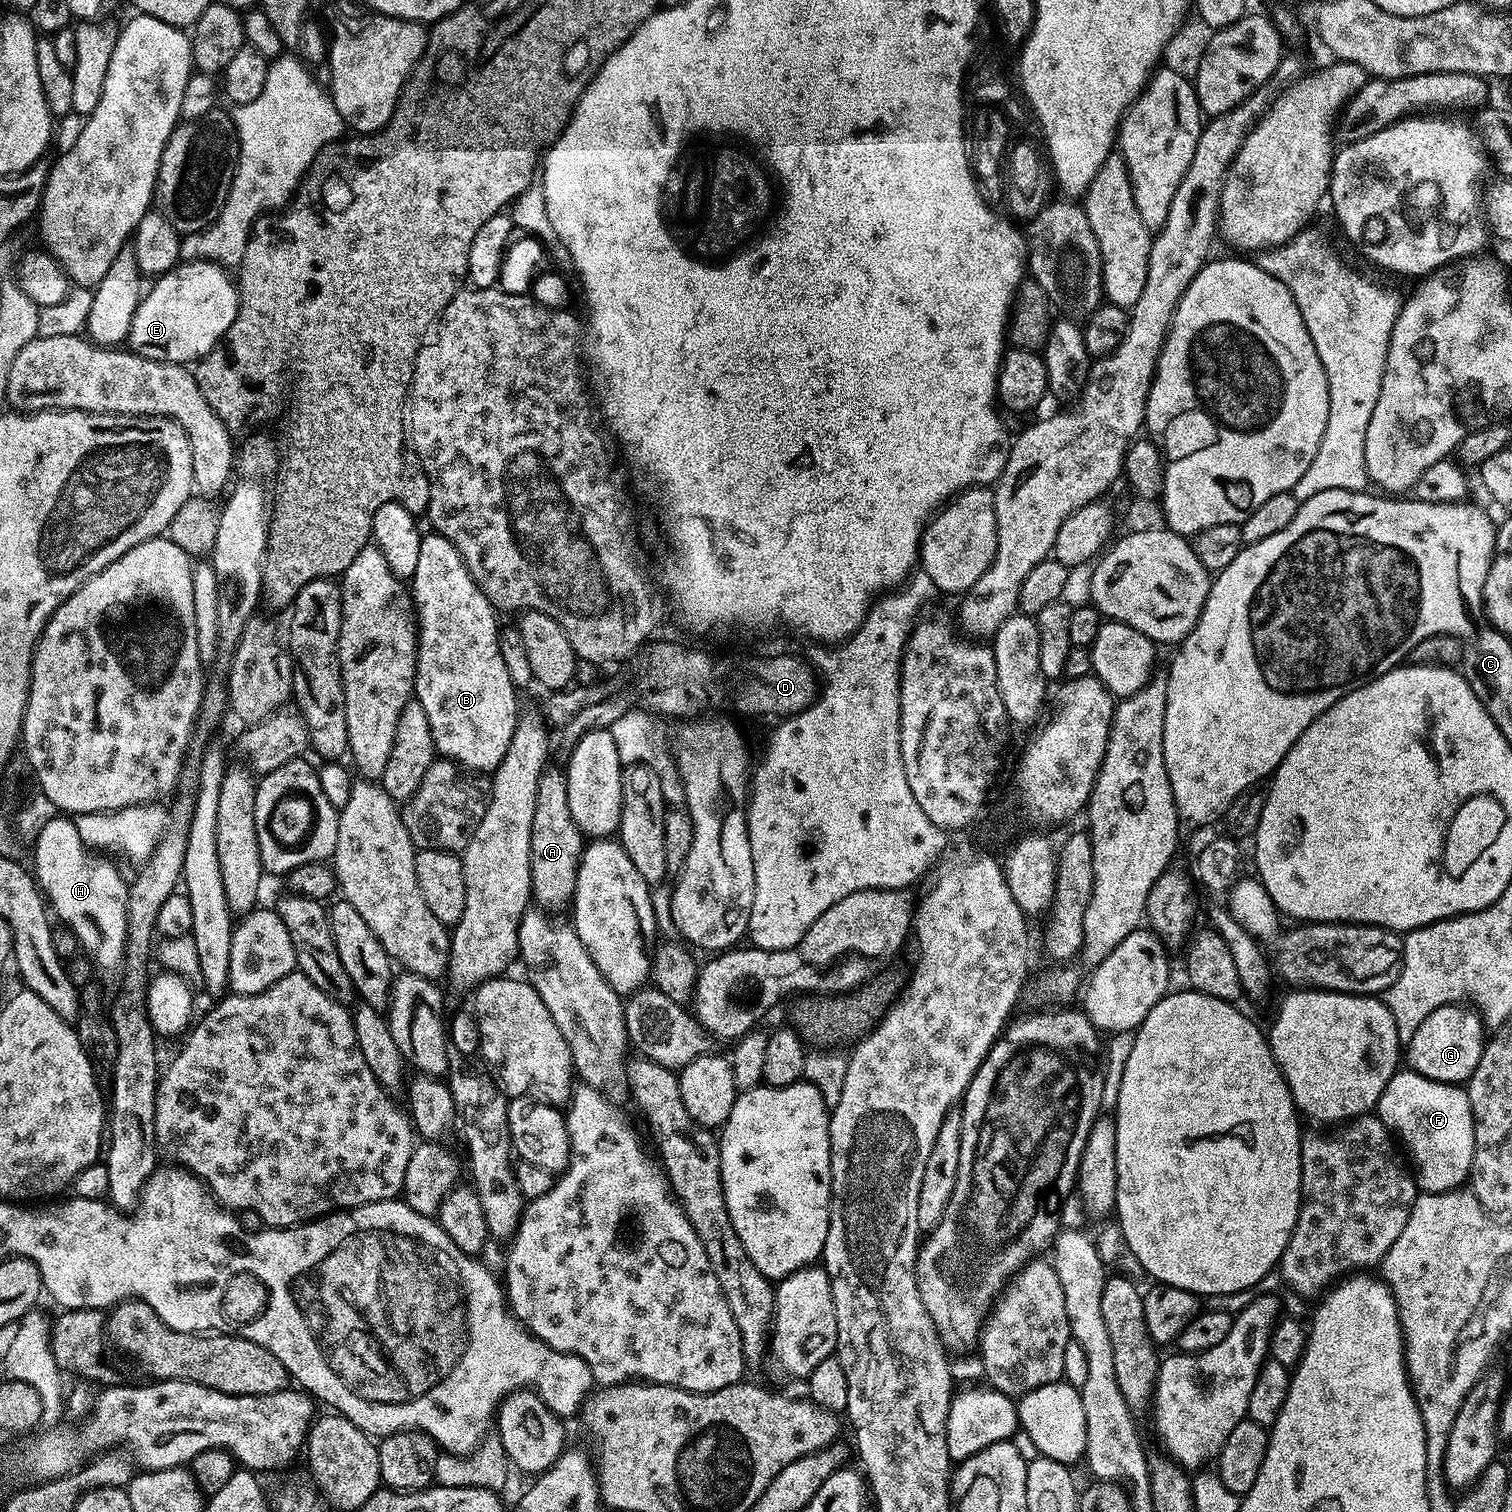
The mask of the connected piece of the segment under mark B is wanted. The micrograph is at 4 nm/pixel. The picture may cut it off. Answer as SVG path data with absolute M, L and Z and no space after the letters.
M428 534L421 539L418 570L414 570L410 578L410 591L418 617L414 696L429 719L435 751L441 757L455 760L465 769L473 768L468 769L473 773L491 773L502 762L518 723L518 689L510 674L506 674L506 662L502 662L500 633L498 623L496 624L497 613L484 597L484 591L473 582L458 550L444 536Z

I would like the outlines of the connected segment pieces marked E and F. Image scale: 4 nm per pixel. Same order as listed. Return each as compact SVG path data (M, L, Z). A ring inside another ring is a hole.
M189 260L177 263L175 268L163 273L155 281L152 289L143 293L142 299L133 314L130 333L131 347L139 355L149 356L152 360L165 360L167 364L181 366L191 365L199 361L201 356L207 354L211 348L230 330L240 305L240 294L237 285L224 272L217 261L214 260Z
M1397 1070L1382 1090L1375 1111L1402 1148L1404 1143L1421 1193L1451 1192L1469 1179L1474 1158L1474 1118L1463 1087L1431 1081L1411 1070Z

